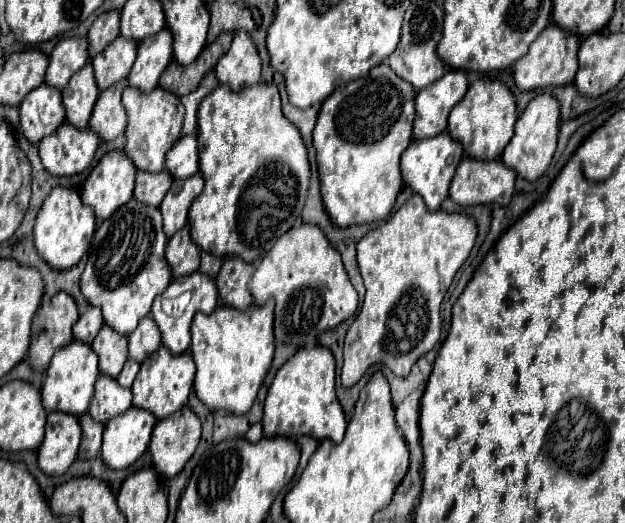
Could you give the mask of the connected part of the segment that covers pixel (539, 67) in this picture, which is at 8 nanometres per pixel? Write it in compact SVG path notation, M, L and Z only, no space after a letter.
M549 24L535 44L531 44L531 52L523 56L523 60L517 60L513 70L513 80L521 92L531 92L537 88L549 88L549 86L565 86L573 84L575 72L577 72L577 50L579 50L579 38L575 34L565 32L557 24Z

